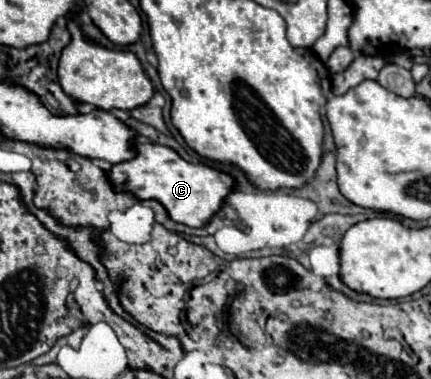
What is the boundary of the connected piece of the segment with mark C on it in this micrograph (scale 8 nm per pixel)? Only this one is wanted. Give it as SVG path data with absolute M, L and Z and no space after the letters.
M134 143L134 157L130 161L112 165L108 179L116 191L128 191L140 201L154 199L164 205L168 217L188 227L202 227L220 209L224 197L234 189L234 179L208 165L184 161L174 149L158 143Z

